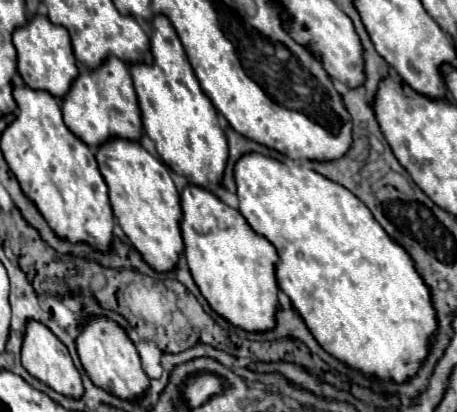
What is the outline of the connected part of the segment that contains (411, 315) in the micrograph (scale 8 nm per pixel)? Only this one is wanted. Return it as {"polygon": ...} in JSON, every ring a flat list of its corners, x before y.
{"polygon":[[244,153,236,161,234,181,240,199,240,213,254,233,266,237,276,247,278,285,290,297,316,341,336,359,366,375,394,379,396,383,412,377,426,357,428,343,436,331,436,315,430,303,430,291,416,273,408,253,400,249,400,245,396,245,380,225,376,225,370,209,346,187,330,181,314,169,300,165,288,167,282,161,260,153]]}

